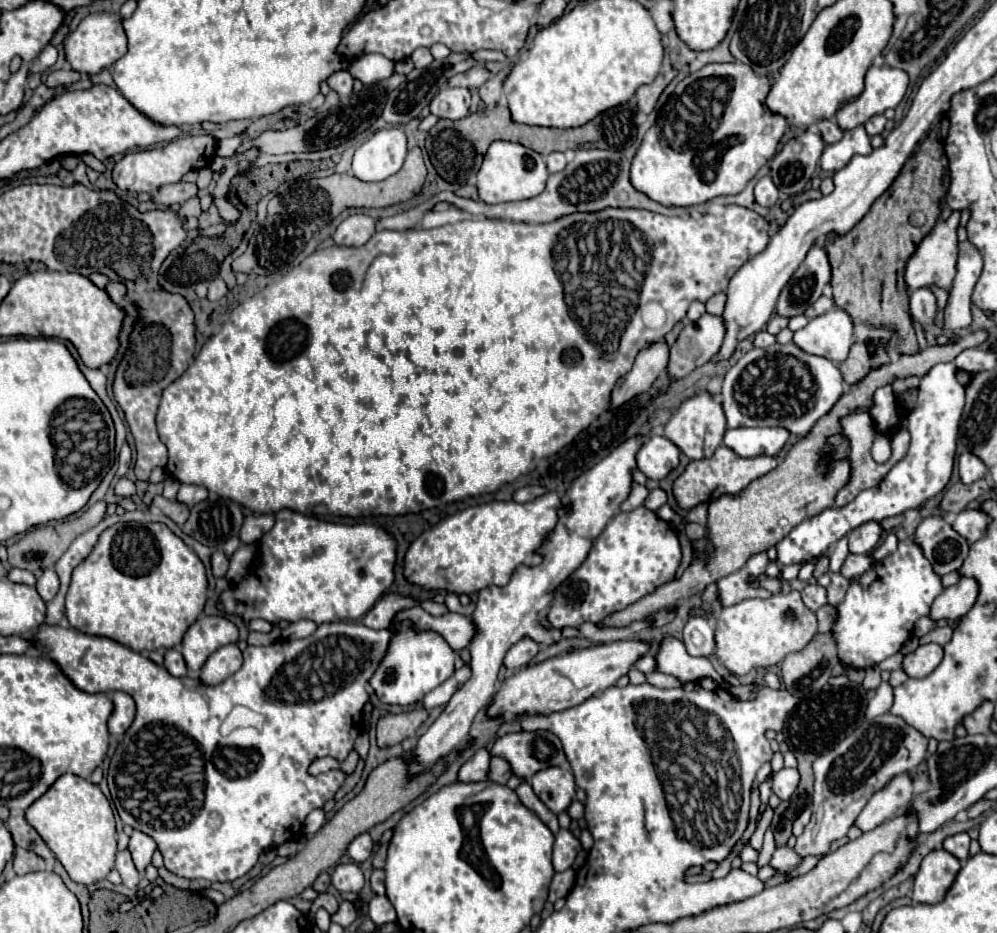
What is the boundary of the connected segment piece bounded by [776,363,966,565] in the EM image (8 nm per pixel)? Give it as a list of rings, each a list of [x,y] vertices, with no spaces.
[[[938,363],[932,367],[928,375],[918,379],[918,399],[914,409],[908,413],[908,431],[910,431],[910,447],[906,455],[894,463],[888,475],[872,489],[862,491],[852,503],[846,507],[824,509],[820,515],[806,519],[798,527],[794,527],[782,541],[776,543],[778,563],[780,565],[796,565],[802,561],[810,561],[818,555],[824,555],[834,543],[846,537],[852,529],[868,523],[882,521],[886,517],[900,515],[908,509],[920,509],[928,499],[936,497],[946,483],[950,481],[954,455],[956,455],[956,439],[960,427],[960,415],[964,407],[964,385],[956,377],[954,363]]]

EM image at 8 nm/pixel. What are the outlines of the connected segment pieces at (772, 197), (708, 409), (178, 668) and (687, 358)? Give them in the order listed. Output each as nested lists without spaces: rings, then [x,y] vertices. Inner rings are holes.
[[[762,177],[754,187],[756,203],[762,207],[772,207],[778,201],[778,189],[770,177]]]
[[[700,393],[680,405],[680,409],[670,417],[670,421],[664,427],[664,437],[668,437],[682,453],[686,453],[690,459],[702,459],[711,457],[715,450],[722,444],[724,433],[727,429],[724,411],[720,403],[712,399],[710,393]]]
[[[168,649],[166,651],[166,655],[164,655],[164,667],[174,677],[186,677],[188,675],[186,661],[184,661],[184,657],[182,657],[182,653],[178,649]]]
[[[702,315],[696,323],[688,323],[676,343],[670,347],[668,375],[672,381],[684,379],[696,367],[708,363],[720,349],[724,337],[724,321],[720,317]]]

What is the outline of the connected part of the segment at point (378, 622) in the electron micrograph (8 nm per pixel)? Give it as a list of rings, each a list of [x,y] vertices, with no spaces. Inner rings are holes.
[[[386,593],[376,605],[374,609],[370,609],[366,613],[366,617],[362,619],[364,625],[368,627],[374,627],[374,629],[384,629],[392,623],[396,611],[404,609],[404,607],[410,607],[410,605],[416,605],[410,597],[400,597],[400,595],[392,595],[392,593]]]

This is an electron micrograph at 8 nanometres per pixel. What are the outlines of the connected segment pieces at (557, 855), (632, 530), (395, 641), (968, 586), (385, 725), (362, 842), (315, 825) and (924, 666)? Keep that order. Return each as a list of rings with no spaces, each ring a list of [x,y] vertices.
[[[560,829],[556,835],[556,843],[554,843],[554,871],[566,871],[568,867],[572,867],[576,853],[580,849],[580,841],[566,829]]]
[[[644,505],[630,513],[620,511],[594,541],[586,561],[554,589],[546,617],[554,629],[578,629],[586,621],[602,623],[606,615],[622,611],[642,597],[654,593],[660,585],[670,583],[680,563],[682,549],[670,523],[660,519],[656,511],[650,511]]]
[[[410,623],[392,625],[392,629],[396,631],[392,637],[392,647],[388,647],[388,655],[372,675],[370,685],[382,703],[402,707],[416,705],[426,693],[436,689],[454,673],[456,653],[444,643],[444,639],[440,639],[440,635],[430,631],[414,631]]]
[[[960,577],[960,581],[956,585],[944,589],[934,599],[932,609],[930,609],[930,619],[932,621],[940,621],[940,619],[956,621],[956,619],[964,617],[972,609],[976,595],[978,595],[976,581],[968,579],[968,577]]]
[[[416,707],[398,715],[384,715],[378,721],[378,745],[388,747],[402,743],[408,737],[414,737],[420,725],[428,719],[428,711],[424,707]]]
[[[368,833],[358,835],[358,837],[348,845],[348,853],[350,853],[350,857],[352,857],[356,863],[366,861],[366,859],[374,853],[374,843],[372,843],[370,835],[368,835]]]
[[[322,809],[312,811],[312,813],[306,817],[306,821],[304,821],[304,833],[306,833],[306,835],[314,835],[314,833],[324,825],[324,821],[326,821],[326,815],[324,815]]]
[[[928,643],[928,645],[920,645],[916,651],[908,653],[904,657],[904,663],[902,663],[902,669],[908,677],[926,677],[928,673],[932,673],[940,659],[942,659],[942,647],[936,645],[936,643]]]

